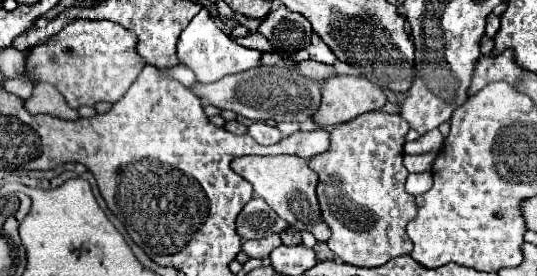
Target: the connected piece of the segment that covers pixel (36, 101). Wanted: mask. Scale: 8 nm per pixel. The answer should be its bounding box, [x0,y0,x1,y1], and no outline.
[25,80,79,120]

